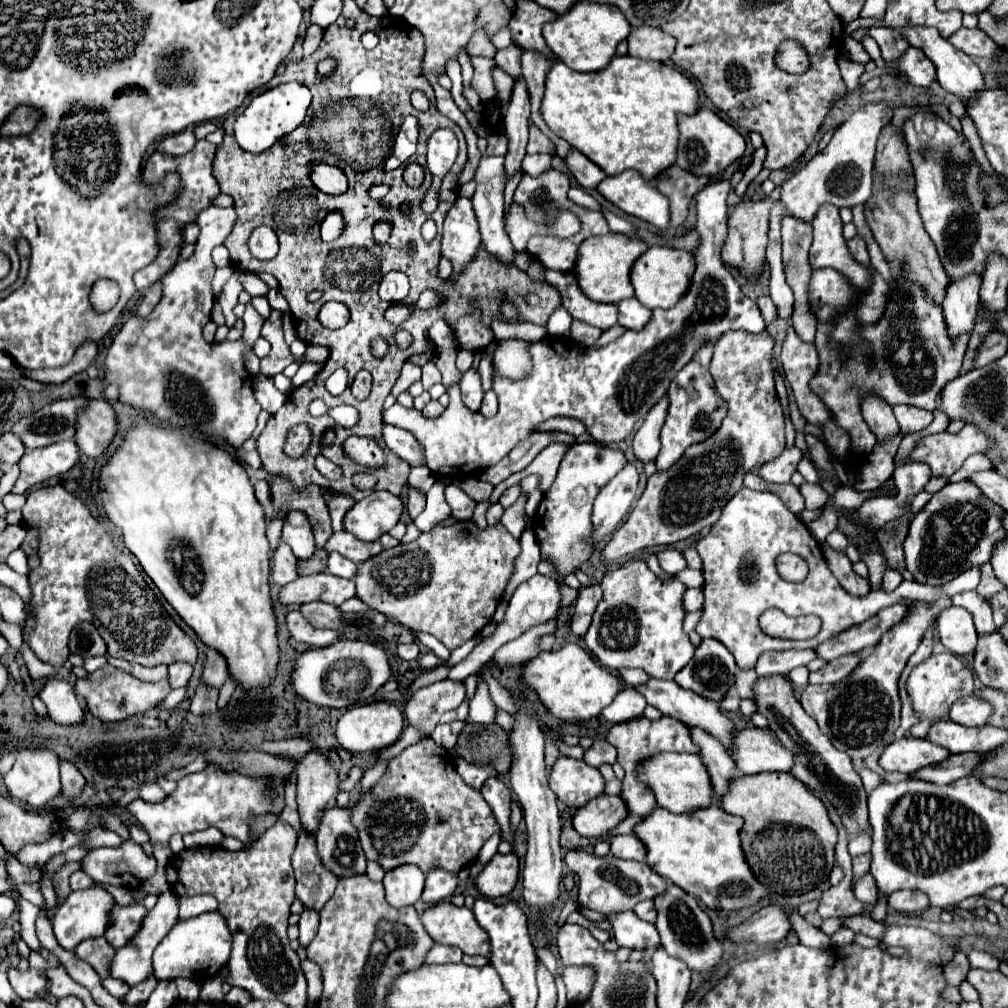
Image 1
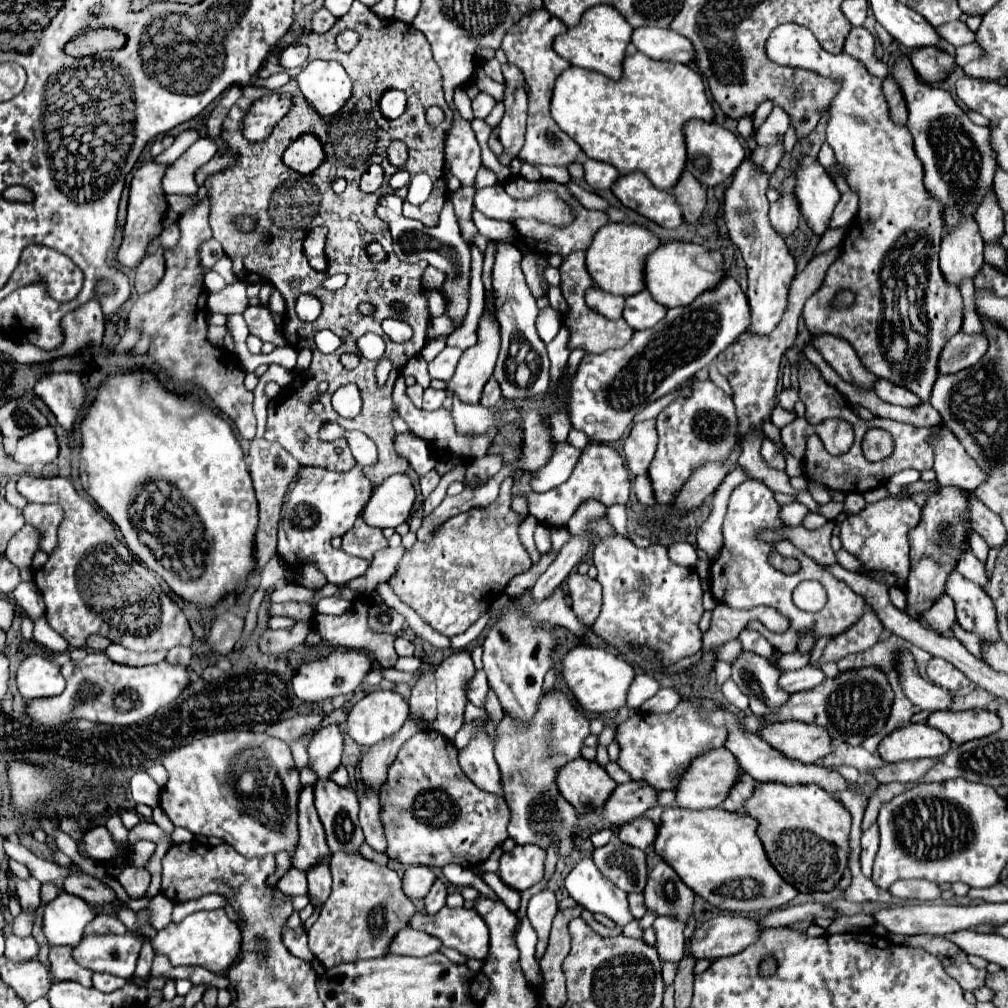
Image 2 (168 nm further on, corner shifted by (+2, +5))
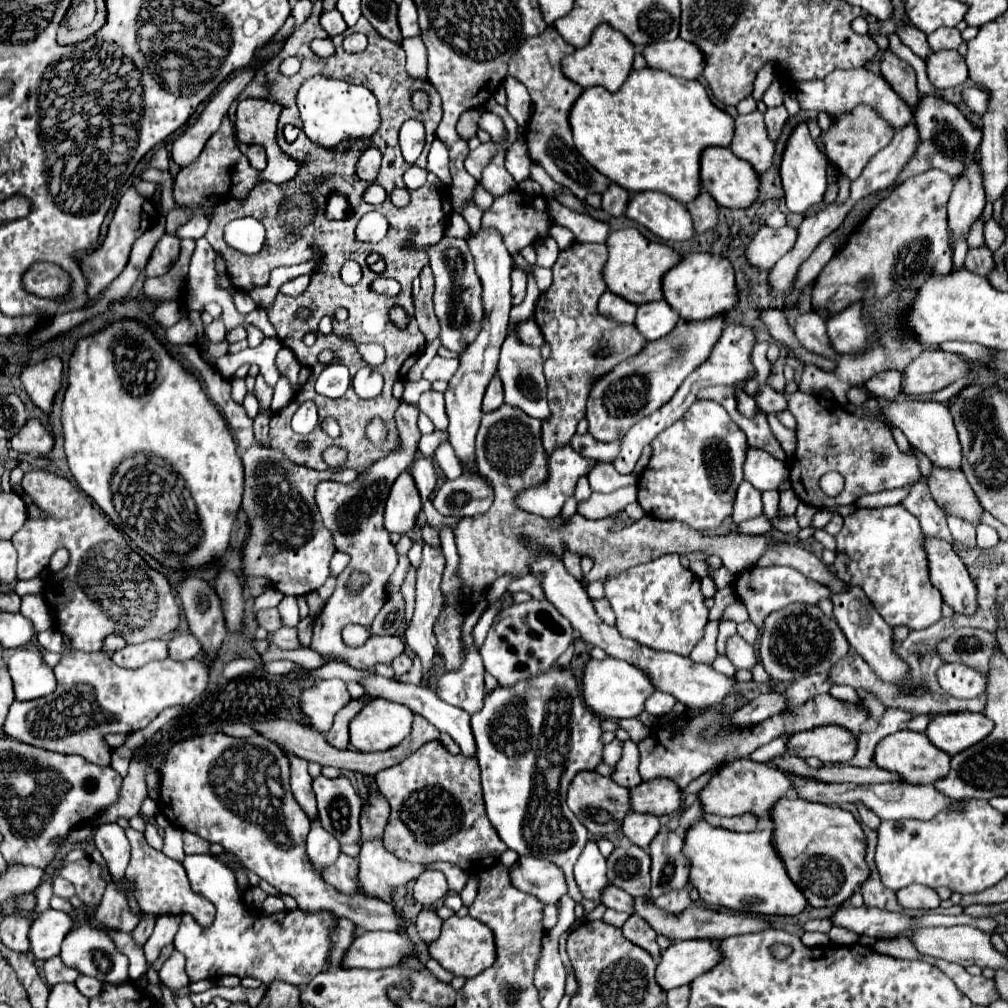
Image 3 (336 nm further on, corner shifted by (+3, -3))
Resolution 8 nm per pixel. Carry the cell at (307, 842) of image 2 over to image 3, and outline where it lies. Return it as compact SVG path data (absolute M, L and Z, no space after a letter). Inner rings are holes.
M288 755L290 759L290 767L292 767L292 793L298 801L298 805L302 807L302 811L310 817L310 821L318 819L318 811L316 811L316 795L312 791L312 777L308 775L308 761L300 759L296 755Z

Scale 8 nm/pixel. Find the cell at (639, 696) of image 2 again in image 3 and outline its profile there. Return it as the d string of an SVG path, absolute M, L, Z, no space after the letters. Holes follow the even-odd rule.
M654 691L648 699L646 699L646 711L660 717L664 713L668 713L672 707L674 707L676 699L672 695L666 695L662 691Z

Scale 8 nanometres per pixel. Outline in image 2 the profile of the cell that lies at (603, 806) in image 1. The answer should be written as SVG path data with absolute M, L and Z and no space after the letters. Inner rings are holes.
M629 781L619 785L605 803L605 817L615 825L623 825L653 807L657 807L657 791L649 783Z

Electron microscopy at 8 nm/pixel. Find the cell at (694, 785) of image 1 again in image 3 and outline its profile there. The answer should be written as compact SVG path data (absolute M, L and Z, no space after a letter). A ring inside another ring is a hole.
M736 759L722 765L698 793L698 801L704 813L714 813L720 817L734 817L744 813L754 813L758 817L768 817L772 805L792 789L790 779L770 767L768 763L756 763L752 759Z

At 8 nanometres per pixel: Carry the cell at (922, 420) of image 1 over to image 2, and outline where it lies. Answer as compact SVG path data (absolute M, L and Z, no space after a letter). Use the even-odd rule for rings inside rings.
M877 379L877 381L875 381L875 391L877 391L877 395L879 395L883 401L893 403L893 405L915 407L915 405L921 403L921 399L919 399L915 393L911 393L911 391L907 391L905 387L899 387L899 385L895 385L895 383L887 381L887 379Z

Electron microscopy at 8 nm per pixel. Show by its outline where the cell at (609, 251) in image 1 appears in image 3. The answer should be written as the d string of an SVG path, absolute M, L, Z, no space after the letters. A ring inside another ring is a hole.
M634 227L610 231L606 247L608 247L608 259L602 269L602 277L610 293L620 295L622 299L636 305L662 299L662 275L680 261L680 255L672 247L648 241Z

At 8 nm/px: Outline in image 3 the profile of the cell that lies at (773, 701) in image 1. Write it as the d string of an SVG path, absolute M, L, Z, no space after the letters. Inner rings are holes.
M734 635L726 641L726 651L728 651L728 659L732 661L732 665L736 669L746 669L746 671L752 671L754 665L758 663L756 659L756 653L754 653L754 647L748 645L742 637Z

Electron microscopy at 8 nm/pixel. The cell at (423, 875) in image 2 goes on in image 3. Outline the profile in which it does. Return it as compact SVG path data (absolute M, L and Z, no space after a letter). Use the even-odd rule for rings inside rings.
M426 871L422 873L412 889L414 899L420 905L434 905L438 899L442 899L448 893L448 883L442 871Z

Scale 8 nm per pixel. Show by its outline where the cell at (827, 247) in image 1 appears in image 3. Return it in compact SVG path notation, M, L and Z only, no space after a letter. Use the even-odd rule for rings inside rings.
M800 123L792 131L792 135L788 139L788 145L786 145L786 151L784 151L784 157L782 157L780 175L782 175L782 185L784 185L784 193L786 193L788 211L798 213L798 215L806 215L814 205L824 201L824 193L826 193L826 161L824 161L822 153L818 151L816 143L812 141L806 123Z

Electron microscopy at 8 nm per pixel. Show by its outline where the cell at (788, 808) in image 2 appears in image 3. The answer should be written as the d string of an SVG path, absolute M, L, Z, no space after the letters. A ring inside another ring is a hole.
M782 797L772 807L770 819L774 823L772 845L780 855L788 877L812 907L838 907L854 893L856 887L862 885L868 875L864 861L866 835L850 811L798 797Z

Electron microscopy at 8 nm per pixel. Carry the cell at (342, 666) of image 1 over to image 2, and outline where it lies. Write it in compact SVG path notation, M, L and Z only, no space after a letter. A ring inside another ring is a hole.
M337 649L315 663L305 663L293 677L293 691L301 701L311 701L311 703L333 699L337 695L351 695L361 685L369 669L371 669L371 663L365 653Z

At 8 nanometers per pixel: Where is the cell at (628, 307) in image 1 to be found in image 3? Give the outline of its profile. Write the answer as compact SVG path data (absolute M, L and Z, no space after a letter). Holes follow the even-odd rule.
M660 299L660 301L638 305L634 327L644 339L654 341L668 335L678 325L678 321L680 321L680 315L672 311L672 307L664 299Z

